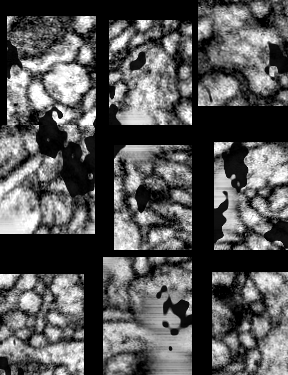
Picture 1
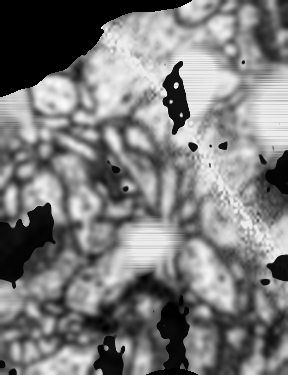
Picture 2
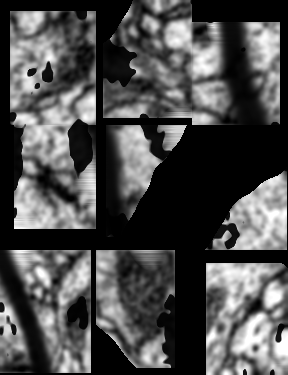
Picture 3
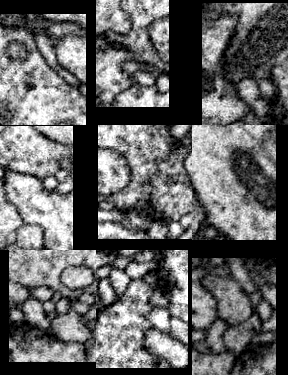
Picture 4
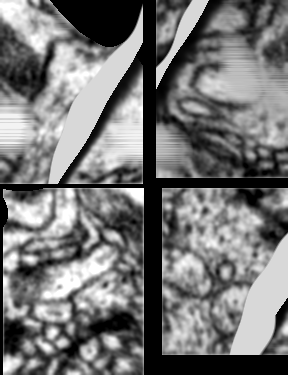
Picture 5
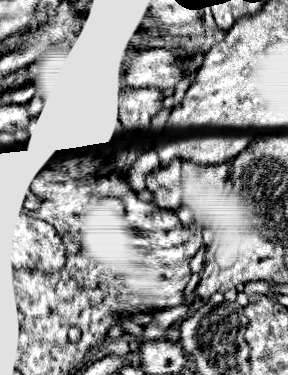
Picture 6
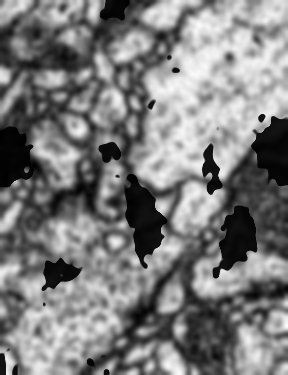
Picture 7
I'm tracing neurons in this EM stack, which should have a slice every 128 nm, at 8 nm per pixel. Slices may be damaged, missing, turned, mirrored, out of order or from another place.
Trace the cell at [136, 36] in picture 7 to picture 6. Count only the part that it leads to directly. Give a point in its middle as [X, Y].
[137, 111]

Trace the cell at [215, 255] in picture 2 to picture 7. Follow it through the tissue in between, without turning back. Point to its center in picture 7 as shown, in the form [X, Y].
[200, 200]

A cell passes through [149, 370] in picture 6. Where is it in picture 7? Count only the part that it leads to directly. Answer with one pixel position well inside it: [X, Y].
[171, 362]

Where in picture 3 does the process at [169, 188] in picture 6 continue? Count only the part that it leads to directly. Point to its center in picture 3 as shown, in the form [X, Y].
[215, 94]

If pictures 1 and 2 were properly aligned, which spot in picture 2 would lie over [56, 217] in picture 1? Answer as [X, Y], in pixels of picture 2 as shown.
[83, 135]

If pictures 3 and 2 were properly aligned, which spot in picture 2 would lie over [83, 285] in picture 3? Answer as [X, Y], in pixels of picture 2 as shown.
[6, 291]

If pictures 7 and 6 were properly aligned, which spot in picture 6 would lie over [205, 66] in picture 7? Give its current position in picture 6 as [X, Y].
[205, 102]

